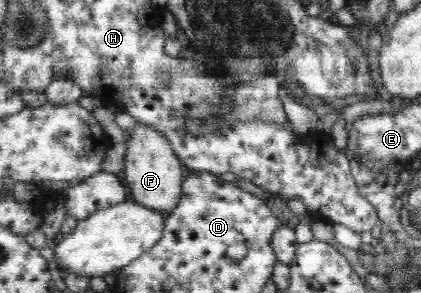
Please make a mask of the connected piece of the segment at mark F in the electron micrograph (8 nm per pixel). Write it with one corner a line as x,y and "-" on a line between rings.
136,123
129,133
121,175
124,185
130,186
129,198
134,198
136,204
146,206
148,210
160,212
160,215
170,215
182,199
183,176
187,170
173,152
170,141
156,128

